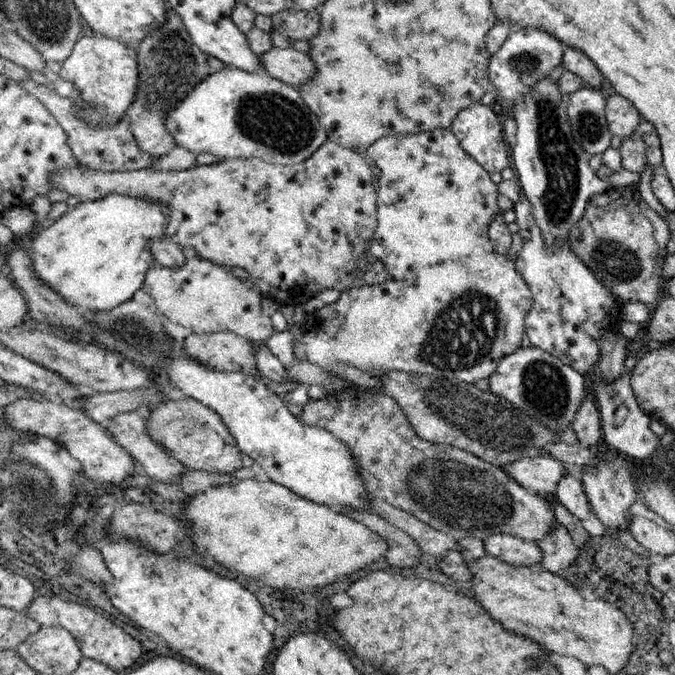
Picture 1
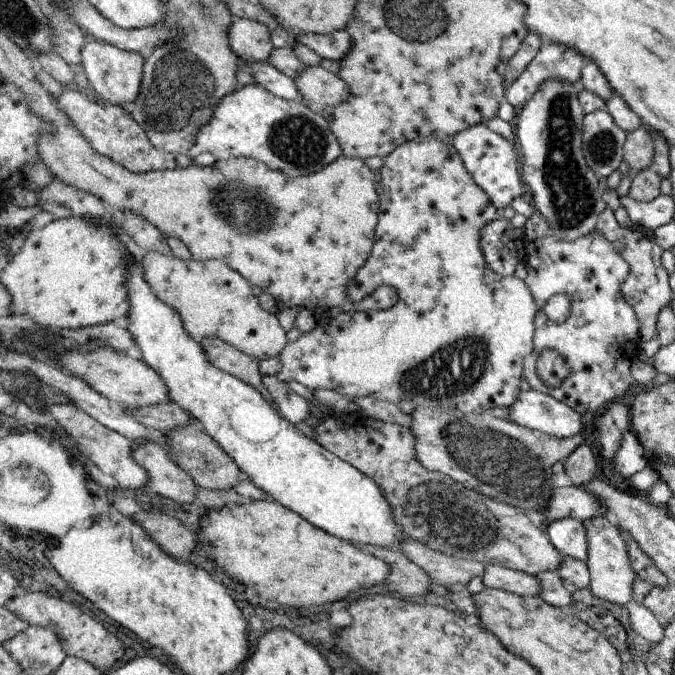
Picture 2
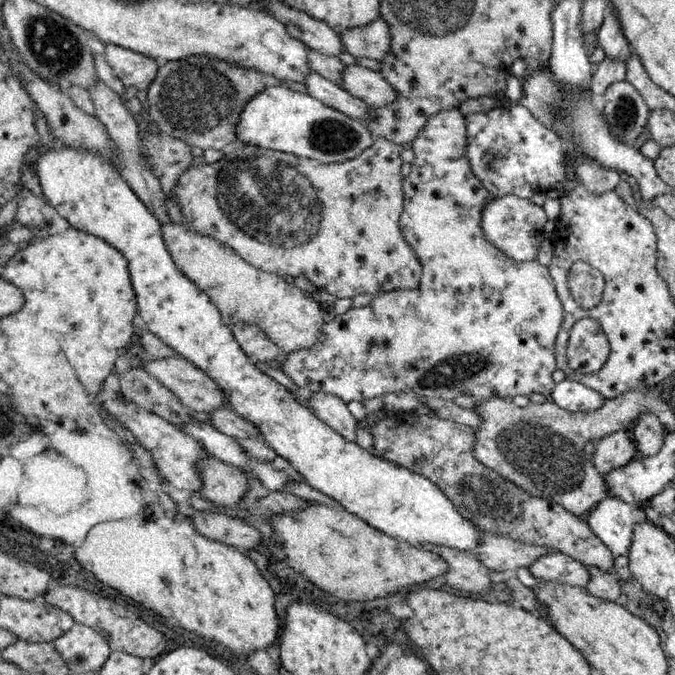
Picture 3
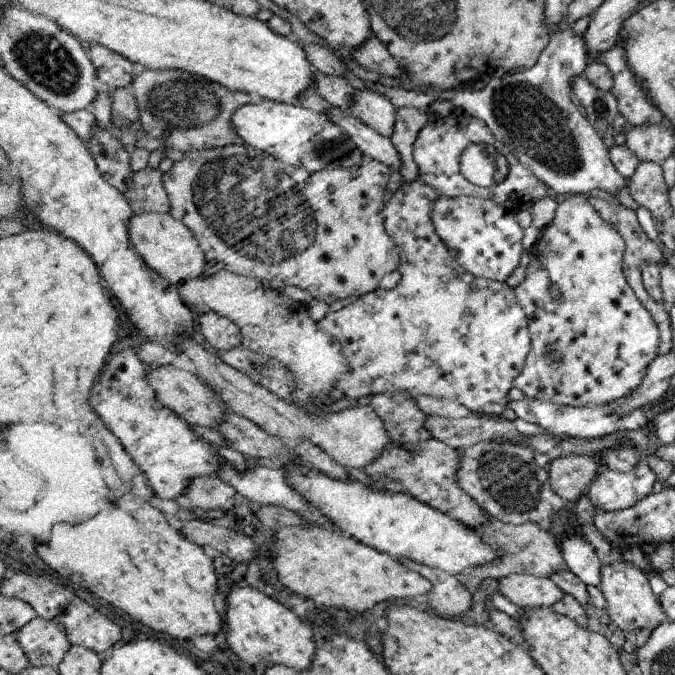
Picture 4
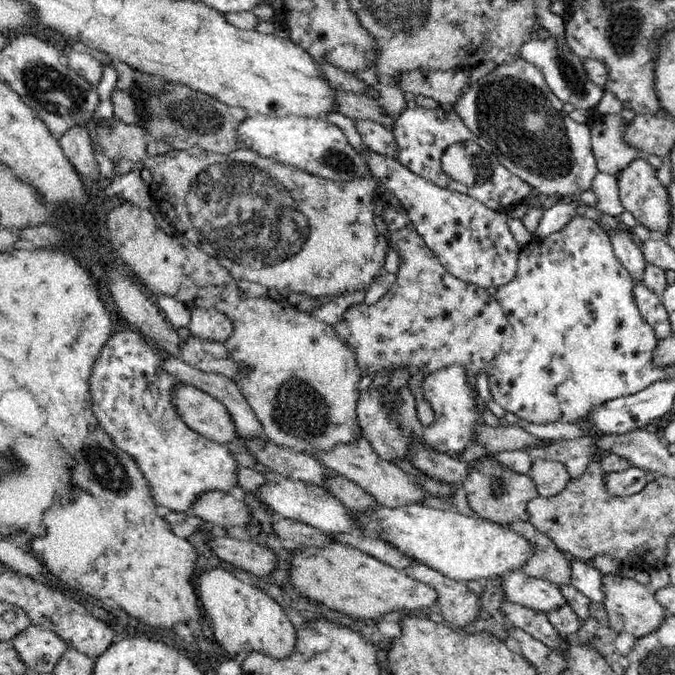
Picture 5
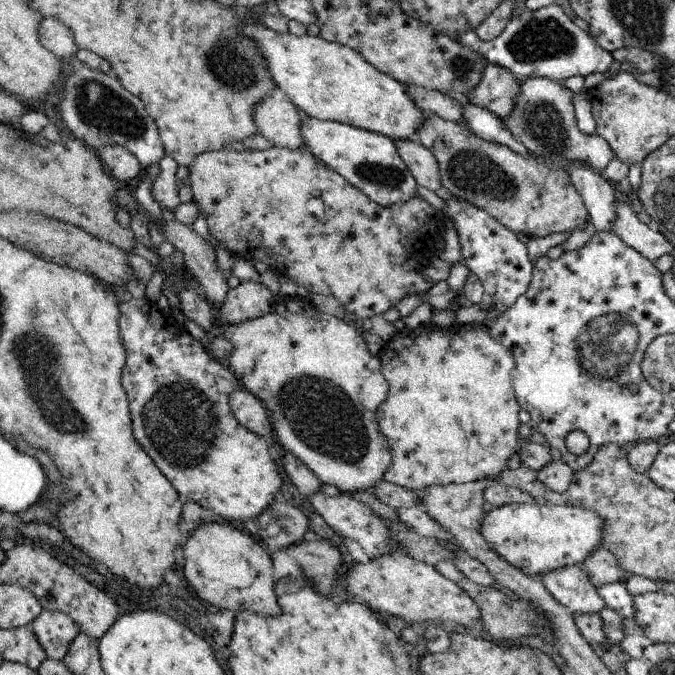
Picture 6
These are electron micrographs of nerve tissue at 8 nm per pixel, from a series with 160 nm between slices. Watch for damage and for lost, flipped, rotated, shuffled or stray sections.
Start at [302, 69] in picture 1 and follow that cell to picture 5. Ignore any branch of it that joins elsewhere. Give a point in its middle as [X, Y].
[372, 134]

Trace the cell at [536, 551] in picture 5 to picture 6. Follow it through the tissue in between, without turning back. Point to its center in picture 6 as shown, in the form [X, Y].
[603, 569]

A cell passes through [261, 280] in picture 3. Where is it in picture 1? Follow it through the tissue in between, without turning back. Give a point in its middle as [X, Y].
[203, 297]

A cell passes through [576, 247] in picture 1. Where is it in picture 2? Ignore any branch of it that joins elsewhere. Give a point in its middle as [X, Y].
[647, 289]

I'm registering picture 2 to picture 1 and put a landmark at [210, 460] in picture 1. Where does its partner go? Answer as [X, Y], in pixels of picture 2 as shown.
[202, 471]

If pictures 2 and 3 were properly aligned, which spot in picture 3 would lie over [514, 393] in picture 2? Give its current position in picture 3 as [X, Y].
[545, 378]

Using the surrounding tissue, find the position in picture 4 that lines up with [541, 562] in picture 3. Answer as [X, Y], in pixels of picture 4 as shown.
[503, 577]

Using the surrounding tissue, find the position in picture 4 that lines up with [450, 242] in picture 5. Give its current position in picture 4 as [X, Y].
[464, 239]

